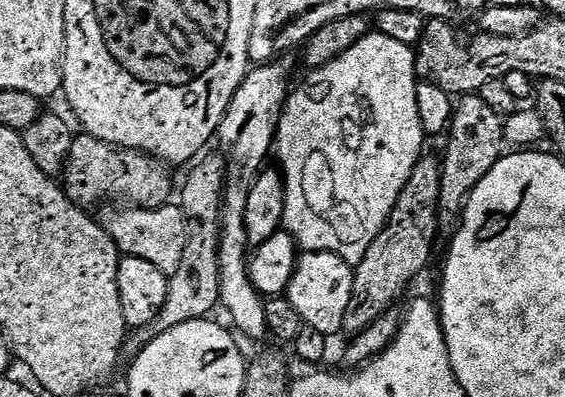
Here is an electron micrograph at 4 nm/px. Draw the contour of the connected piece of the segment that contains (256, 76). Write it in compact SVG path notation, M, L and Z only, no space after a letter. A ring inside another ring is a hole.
M286 55L269 61L266 65L258 65L250 68L245 74L243 83L235 91L231 103L227 107L225 117L221 125L217 128L216 140L221 141L220 152L227 158L227 176L225 178L225 196L223 198L223 208L221 210L221 242L219 243L219 302L220 308L229 312L229 317L233 320L232 328L236 330L242 338L250 337L253 341L261 341L267 337L269 328L267 327L267 311L265 301L249 278L249 259L251 256L250 243L247 239L247 195L251 195L253 180L257 178L263 166L266 164L265 156L270 156L277 140L277 124L281 118L282 111L285 110L285 102L289 100L291 84L289 80L293 77L292 56Z

